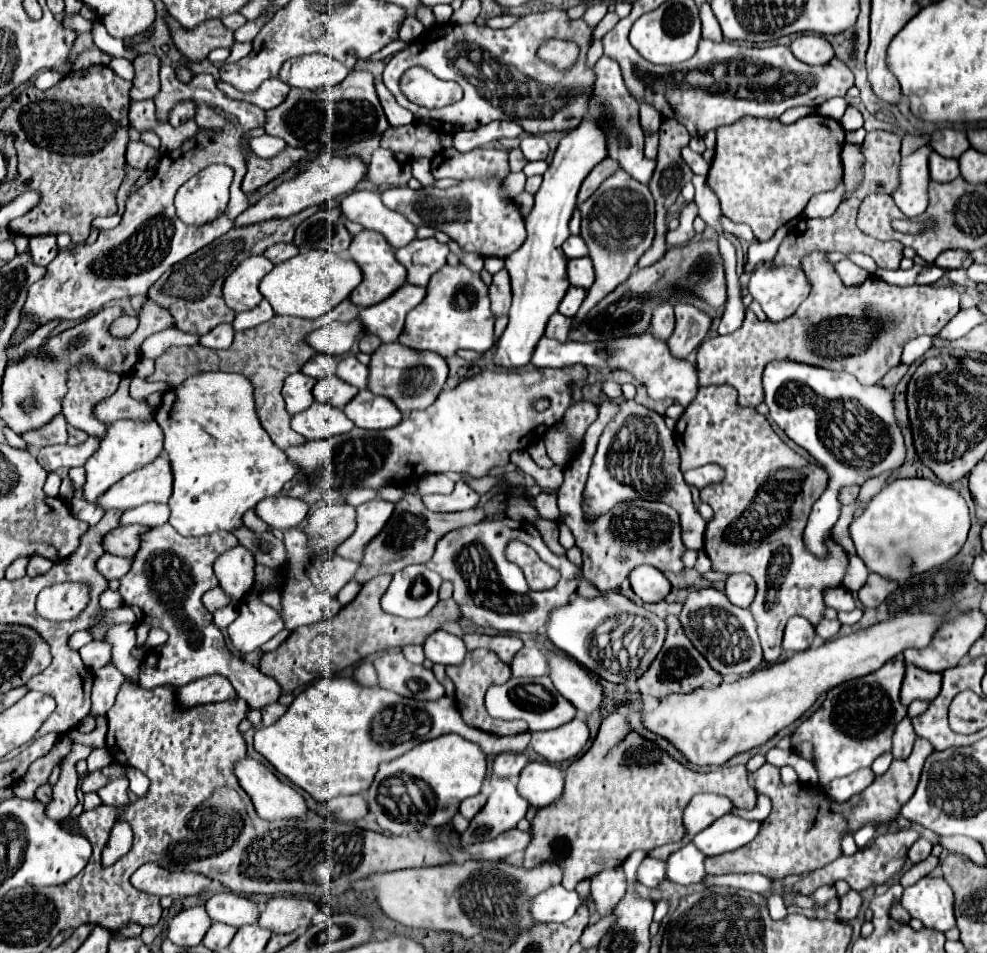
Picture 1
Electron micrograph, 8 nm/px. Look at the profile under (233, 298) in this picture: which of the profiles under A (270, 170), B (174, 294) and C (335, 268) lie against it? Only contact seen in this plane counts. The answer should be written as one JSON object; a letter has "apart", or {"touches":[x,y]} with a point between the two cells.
{"A":"apart","B":{"touches":[223,285]},"C":{"touches":[261,280]}}

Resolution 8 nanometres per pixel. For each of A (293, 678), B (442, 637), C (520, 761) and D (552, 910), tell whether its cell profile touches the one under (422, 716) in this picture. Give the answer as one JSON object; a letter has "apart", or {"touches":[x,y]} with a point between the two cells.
{"A":{"touches":[320,678]},"B":"apart","C":{"touches":[510,752]},"D":"apart"}

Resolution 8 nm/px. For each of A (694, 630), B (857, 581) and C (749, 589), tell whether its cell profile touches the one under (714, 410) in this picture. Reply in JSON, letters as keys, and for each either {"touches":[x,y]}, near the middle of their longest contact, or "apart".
{"A":{"touches":[757,634]},"B":{"touches":[845,568]},"C":{"touches":[753,580]}}

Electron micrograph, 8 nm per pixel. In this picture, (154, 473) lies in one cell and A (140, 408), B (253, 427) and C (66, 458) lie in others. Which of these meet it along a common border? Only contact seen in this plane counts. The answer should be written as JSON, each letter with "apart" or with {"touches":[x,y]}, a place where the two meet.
{"A":"apart","B":{"touches":[172,475]},"C":"apart"}

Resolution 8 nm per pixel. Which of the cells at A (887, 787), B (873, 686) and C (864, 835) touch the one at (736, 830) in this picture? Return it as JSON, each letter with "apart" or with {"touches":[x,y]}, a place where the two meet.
{"A":{"touches":[740,846]},"B":"apart","C":"apart"}

